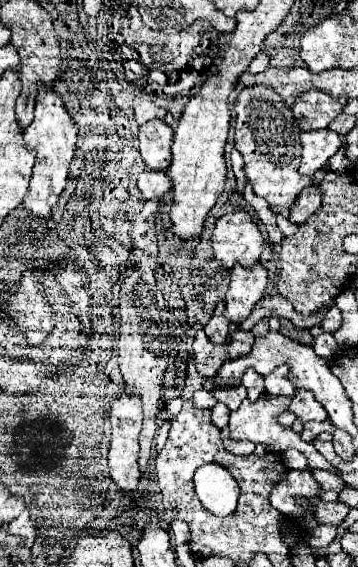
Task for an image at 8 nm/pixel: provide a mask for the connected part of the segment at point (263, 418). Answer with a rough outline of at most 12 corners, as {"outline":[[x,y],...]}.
{"outline":[[262,394],[230,412],[230,440],[302,452],[308,466],[332,466],[278,422],[290,398]]}

